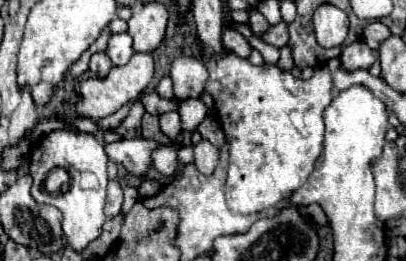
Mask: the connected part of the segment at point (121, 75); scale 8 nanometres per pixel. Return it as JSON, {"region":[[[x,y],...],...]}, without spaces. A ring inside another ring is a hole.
{"region":[[[133,53],[131,61],[127,65],[113,67],[105,79],[87,79],[87,81],[77,83],[75,89],[83,97],[83,101],[75,107],[77,113],[81,113],[89,119],[101,119],[101,117],[115,113],[119,107],[133,101],[139,93],[143,93],[147,89],[147,85],[153,79],[153,71],[155,71],[155,61],[153,61],[151,53]]]}

